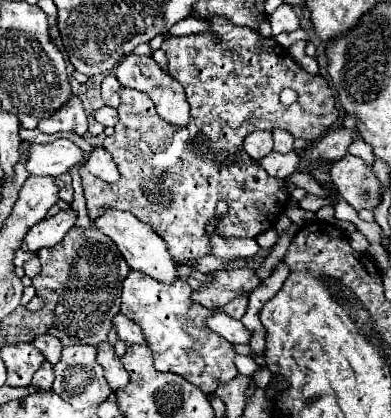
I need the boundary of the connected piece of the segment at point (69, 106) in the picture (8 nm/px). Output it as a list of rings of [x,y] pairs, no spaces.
[[[72,95],[68,103],[64,103],[58,111],[52,113],[52,117],[42,119],[42,123],[38,123],[38,129],[42,133],[58,133],[58,131],[74,131],[74,133],[86,133],[88,129],[88,121],[86,121],[86,113],[84,113],[84,105],[82,101]]]

